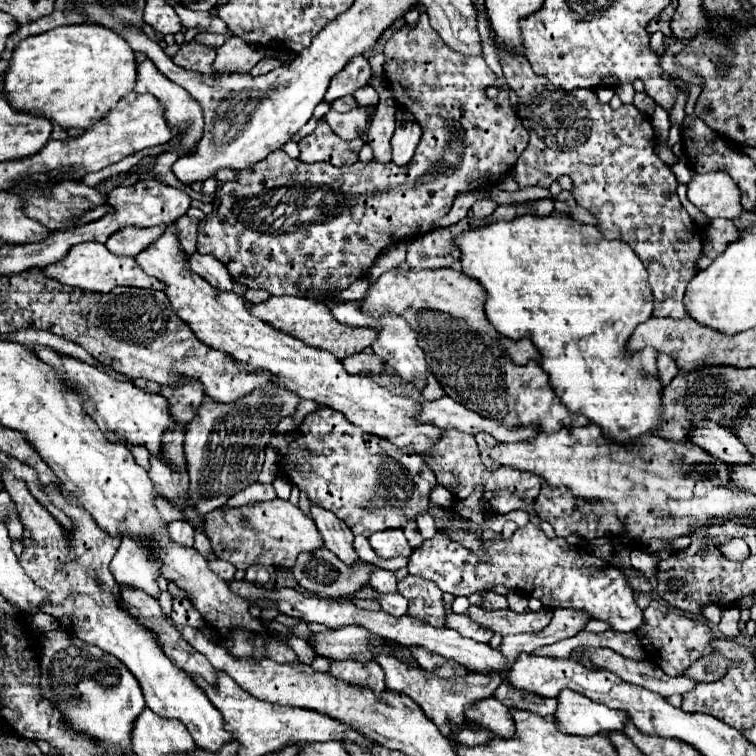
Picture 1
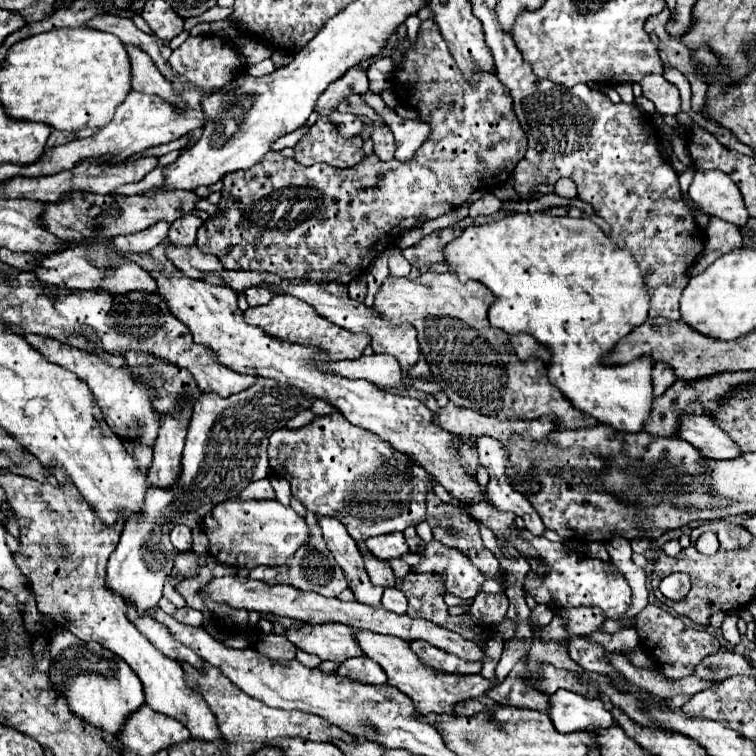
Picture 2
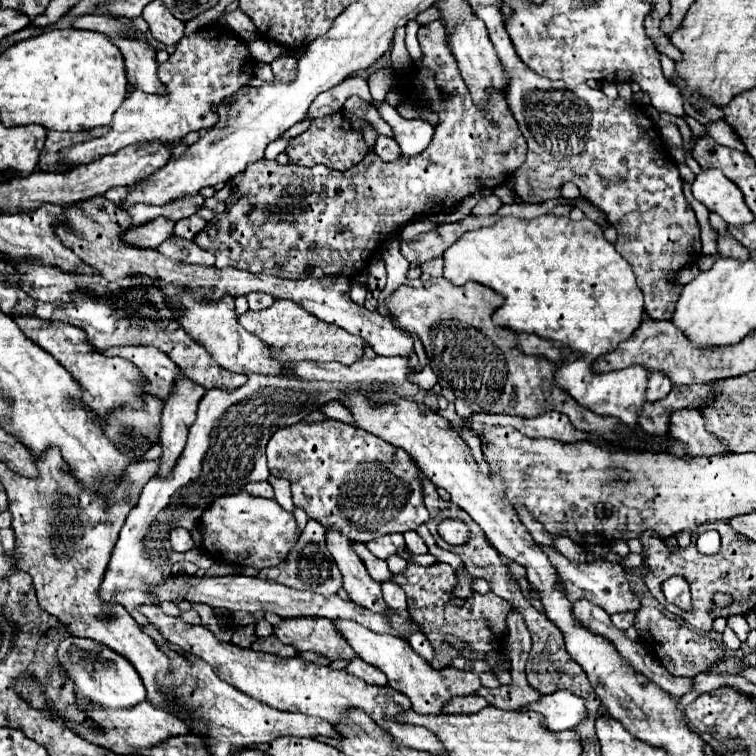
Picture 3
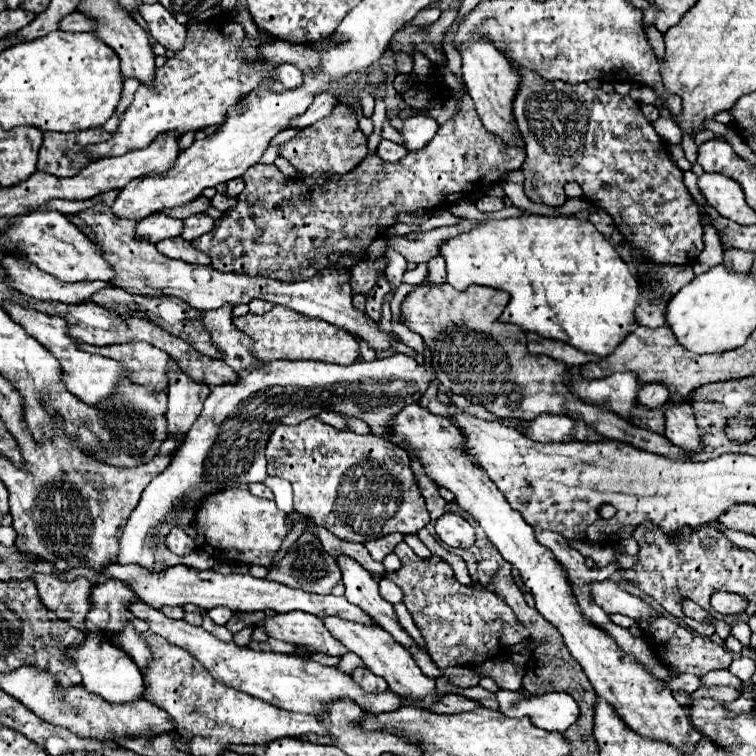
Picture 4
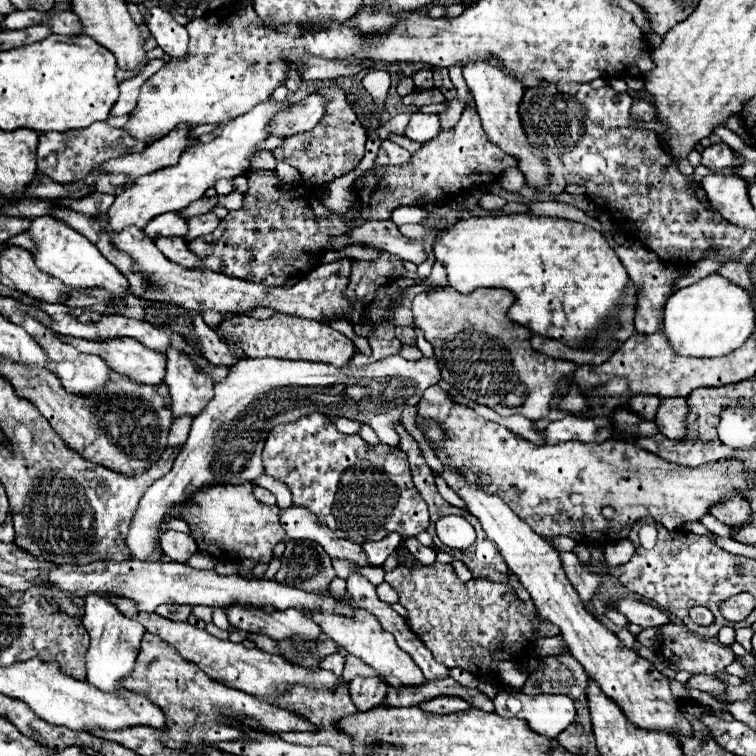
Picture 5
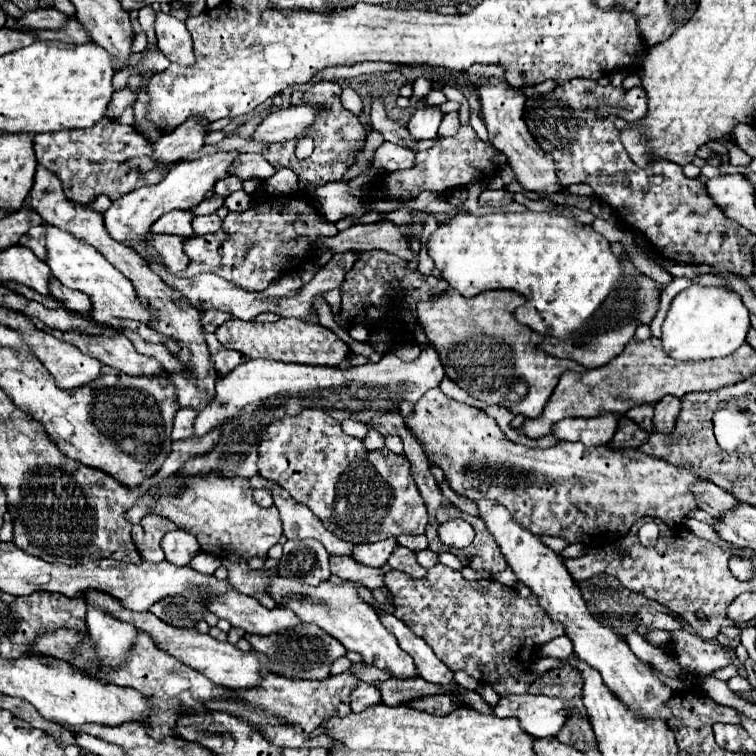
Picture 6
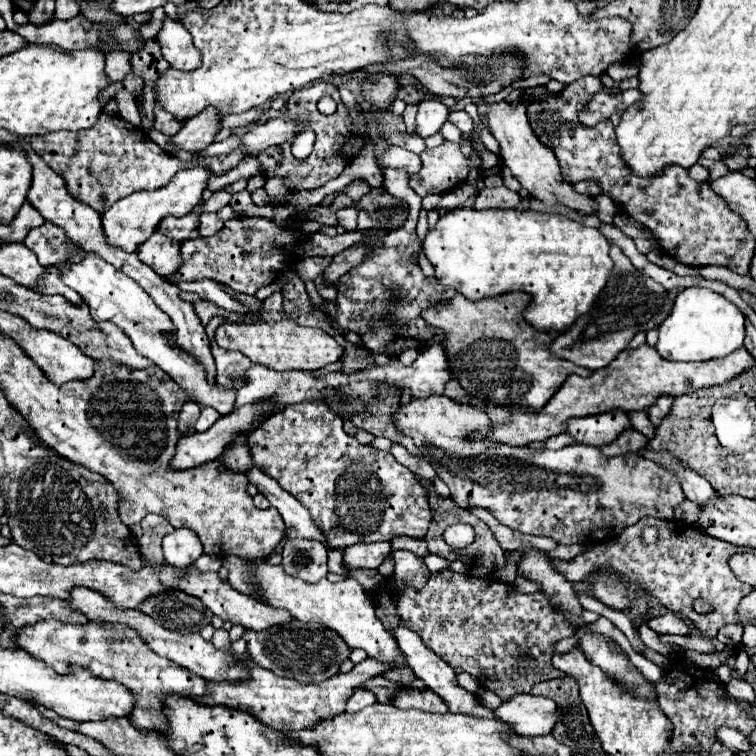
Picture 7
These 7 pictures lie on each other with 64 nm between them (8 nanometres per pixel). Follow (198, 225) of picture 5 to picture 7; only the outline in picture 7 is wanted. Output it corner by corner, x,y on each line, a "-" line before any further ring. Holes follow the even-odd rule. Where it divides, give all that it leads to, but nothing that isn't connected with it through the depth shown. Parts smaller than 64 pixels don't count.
202,214
200,220
202,220
200,222
200,236
214,236
224,226
224,222
218,218
218,214

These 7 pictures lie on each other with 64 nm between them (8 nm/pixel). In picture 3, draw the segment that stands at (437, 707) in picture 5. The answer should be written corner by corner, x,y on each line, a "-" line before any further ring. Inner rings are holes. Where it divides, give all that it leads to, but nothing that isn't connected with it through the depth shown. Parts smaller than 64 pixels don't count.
474,694
472,696
454,696
444,704
442,712
444,714
470,714
470,712
482,710
484,706
488,706
488,702
480,696
474,696

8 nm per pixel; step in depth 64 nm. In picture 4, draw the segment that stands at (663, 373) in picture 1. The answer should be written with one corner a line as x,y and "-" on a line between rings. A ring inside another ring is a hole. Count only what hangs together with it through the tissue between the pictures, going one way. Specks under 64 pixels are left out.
648,384
648,386
640,388
640,392
638,392
638,404
648,406
648,408
662,406
668,398
670,398
668,390
664,390
664,386
658,386
658,384

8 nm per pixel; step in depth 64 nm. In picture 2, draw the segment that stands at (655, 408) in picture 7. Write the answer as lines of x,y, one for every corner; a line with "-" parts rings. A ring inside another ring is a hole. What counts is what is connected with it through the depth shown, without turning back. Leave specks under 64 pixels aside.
680,416
676,436
690,442
704,458
728,460
742,454
736,444
732,444
728,434
720,432
720,428
714,428
708,416

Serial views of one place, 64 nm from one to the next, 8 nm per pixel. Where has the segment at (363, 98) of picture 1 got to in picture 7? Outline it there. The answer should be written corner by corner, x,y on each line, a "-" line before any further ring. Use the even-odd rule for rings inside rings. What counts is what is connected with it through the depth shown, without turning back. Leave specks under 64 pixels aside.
426,98
418,104
418,116
416,116
416,132
422,138
428,138
436,134
442,124
448,120
448,106
440,102
438,98

